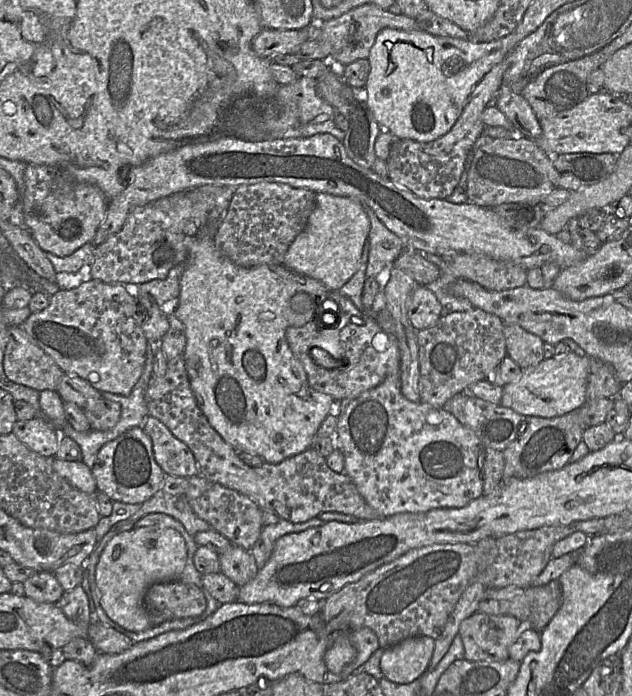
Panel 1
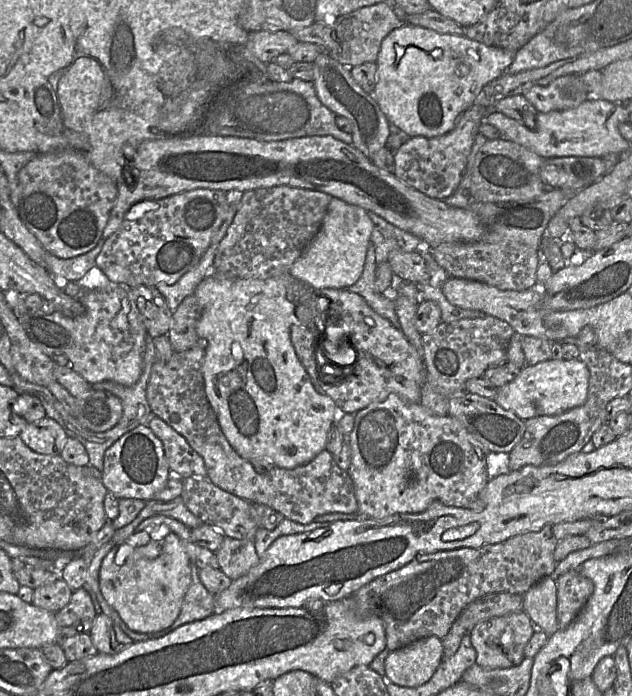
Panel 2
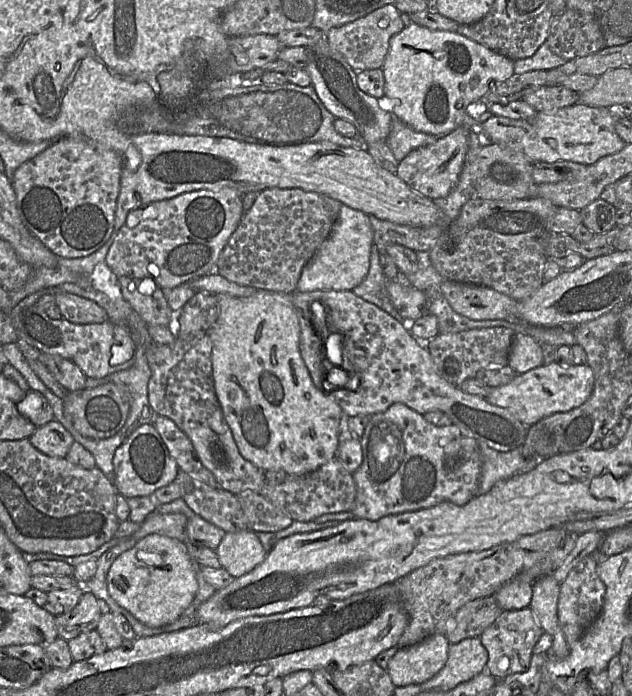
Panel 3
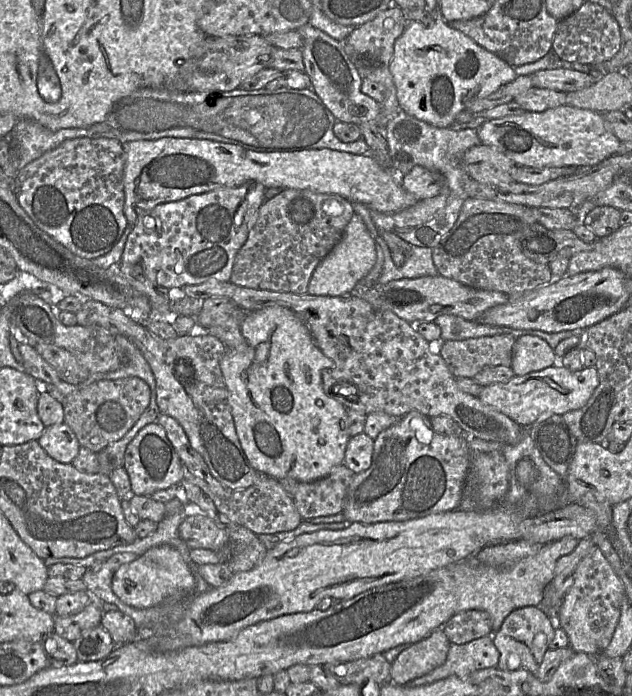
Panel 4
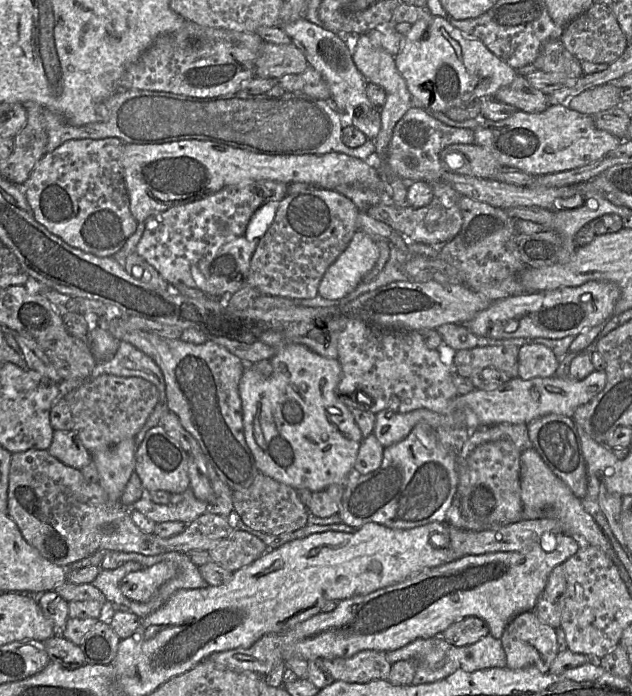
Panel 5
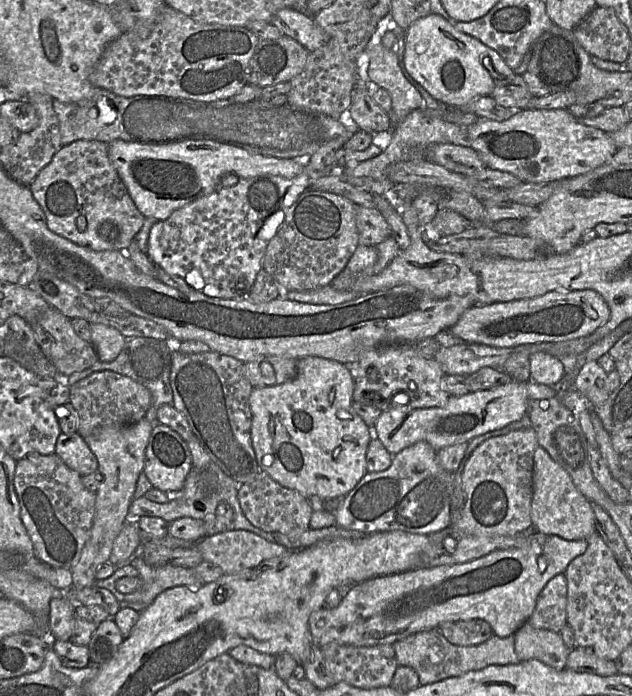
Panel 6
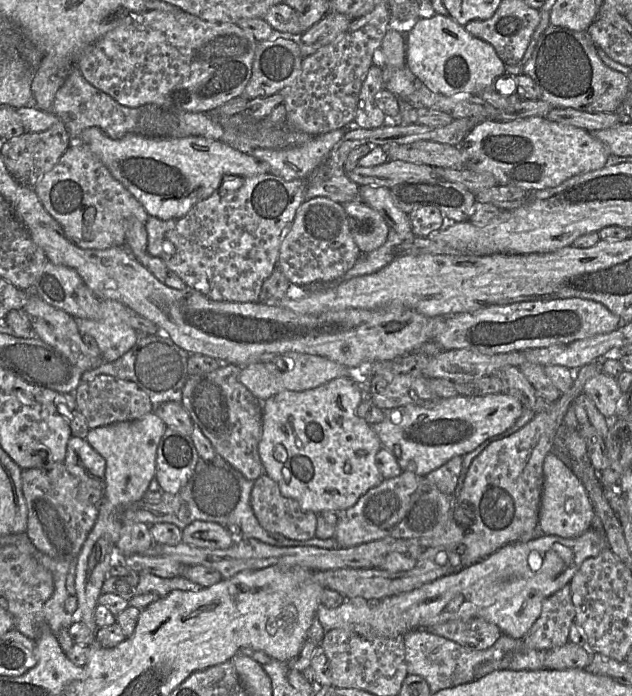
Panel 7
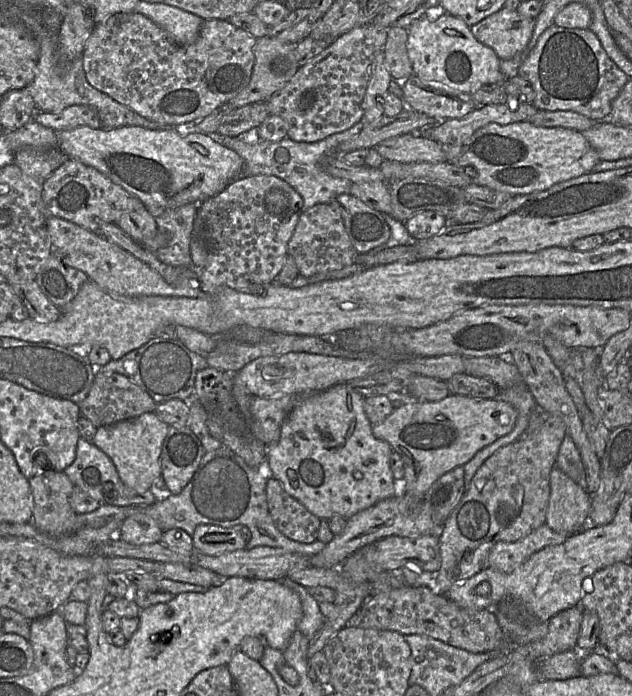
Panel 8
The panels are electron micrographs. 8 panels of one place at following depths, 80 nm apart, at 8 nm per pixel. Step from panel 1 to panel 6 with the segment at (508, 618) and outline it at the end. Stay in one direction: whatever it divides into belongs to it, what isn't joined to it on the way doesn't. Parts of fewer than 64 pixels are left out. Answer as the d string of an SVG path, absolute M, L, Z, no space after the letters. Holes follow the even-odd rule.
M527 621L513 637L515 652L520 662L533 659L556 670L566 668L571 649L566 647L559 633L536 629Z

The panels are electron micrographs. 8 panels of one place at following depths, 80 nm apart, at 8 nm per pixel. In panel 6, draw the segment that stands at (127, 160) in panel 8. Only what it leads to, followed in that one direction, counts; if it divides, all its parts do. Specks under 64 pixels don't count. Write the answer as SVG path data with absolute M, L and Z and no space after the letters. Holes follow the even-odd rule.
M115 140L108 143L108 155L138 210L145 218L157 220L165 220L175 210L210 195L219 189L223 179L231 181L230 176L293 178L303 171L310 157L273 157L214 140L181 140L163 144Z

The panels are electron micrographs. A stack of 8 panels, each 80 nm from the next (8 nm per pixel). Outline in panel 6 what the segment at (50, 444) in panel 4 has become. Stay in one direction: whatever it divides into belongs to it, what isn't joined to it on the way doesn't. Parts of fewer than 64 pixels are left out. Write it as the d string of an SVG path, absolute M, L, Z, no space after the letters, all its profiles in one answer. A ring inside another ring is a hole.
M61 432L56 442L55 454L81 476L98 470L96 456L90 450L85 439L77 432Z

